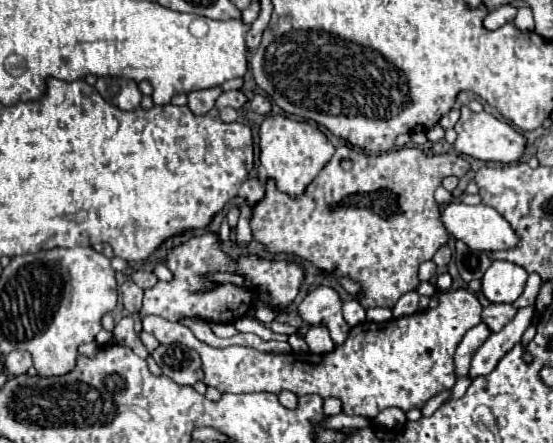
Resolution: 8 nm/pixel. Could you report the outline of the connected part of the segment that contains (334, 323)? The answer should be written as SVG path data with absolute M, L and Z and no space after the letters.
M317 287L309 291L305 299L297 305L297 313L309 325L319 325L323 321L335 345L341 345L347 339L349 325L341 315L341 299L335 289Z

